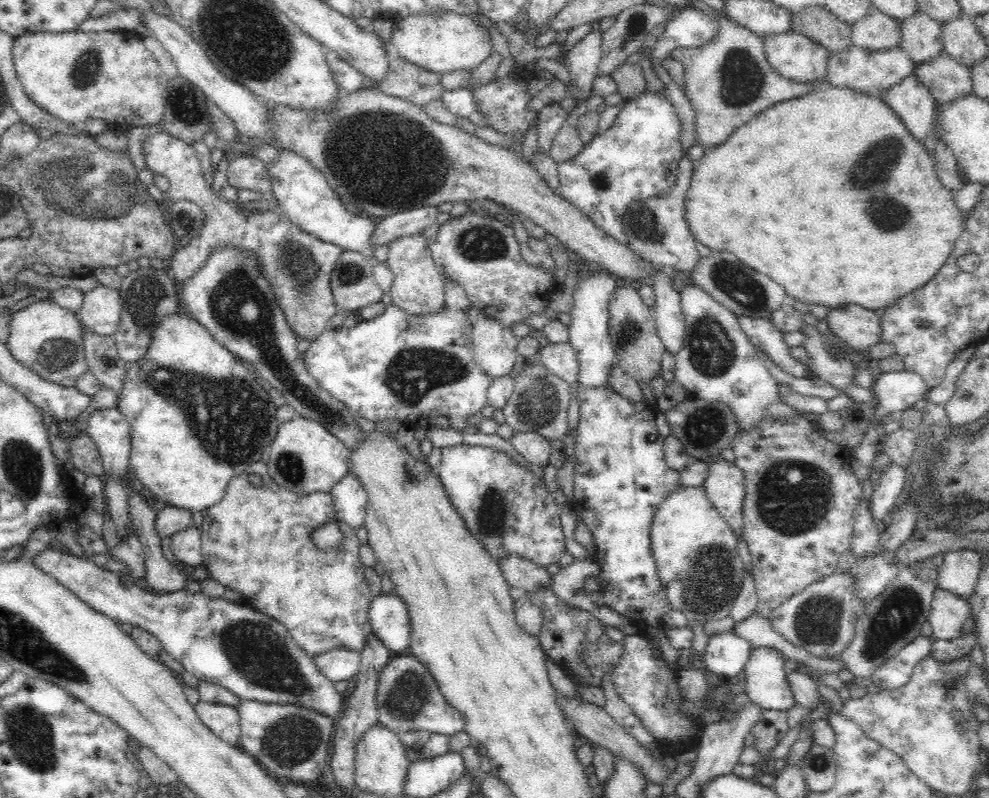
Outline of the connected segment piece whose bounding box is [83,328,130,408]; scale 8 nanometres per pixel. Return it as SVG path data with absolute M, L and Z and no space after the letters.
M84 328L84 349L89 372L98 379L100 386L112 390L116 396L116 408L130 366L120 359L115 337L97 336Z

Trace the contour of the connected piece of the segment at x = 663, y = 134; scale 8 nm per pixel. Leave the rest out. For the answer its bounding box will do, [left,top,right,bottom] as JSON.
[557,92,684,245]

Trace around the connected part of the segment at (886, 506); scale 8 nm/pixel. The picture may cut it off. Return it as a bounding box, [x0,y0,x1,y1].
[869,463,906,524]

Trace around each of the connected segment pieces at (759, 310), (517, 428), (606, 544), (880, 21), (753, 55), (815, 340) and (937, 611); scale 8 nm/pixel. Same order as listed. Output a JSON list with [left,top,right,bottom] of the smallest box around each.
[[691,252,787,320],[502,362,570,440],[570,387,680,628],[851,8,901,51],[668,10,819,149],[801,325,876,406],[928,589,970,640]]

